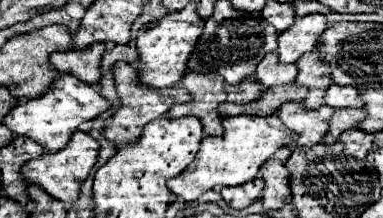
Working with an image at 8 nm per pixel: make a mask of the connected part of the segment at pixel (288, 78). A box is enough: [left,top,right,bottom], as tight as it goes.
[255,53,297,87]

